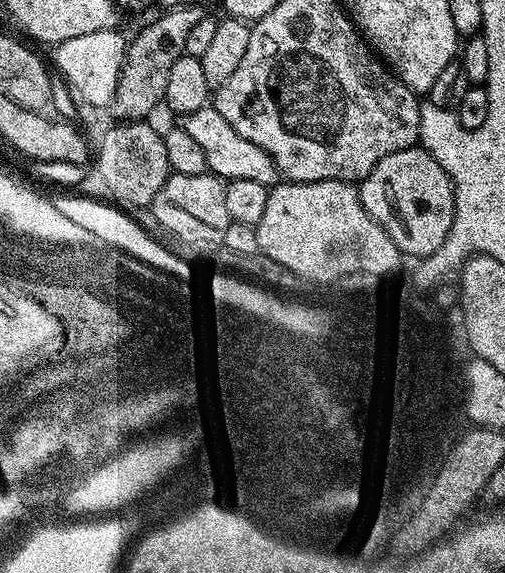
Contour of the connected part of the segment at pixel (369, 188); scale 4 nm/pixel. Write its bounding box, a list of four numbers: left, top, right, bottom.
[359,145,455,257]

